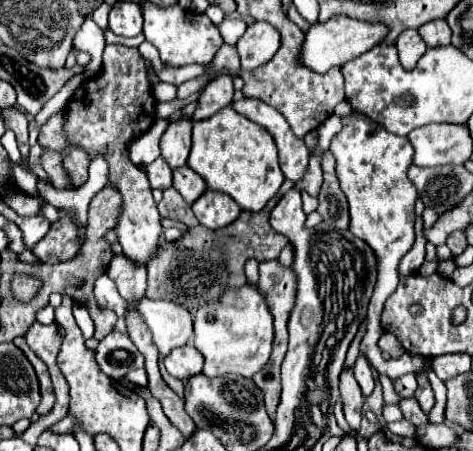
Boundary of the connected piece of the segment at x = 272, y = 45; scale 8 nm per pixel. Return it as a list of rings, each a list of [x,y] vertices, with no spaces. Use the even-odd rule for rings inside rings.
[[[265,21],[251,23],[243,37],[237,41],[241,69],[257,69],[265,65],[279,49],[279,31]]]

